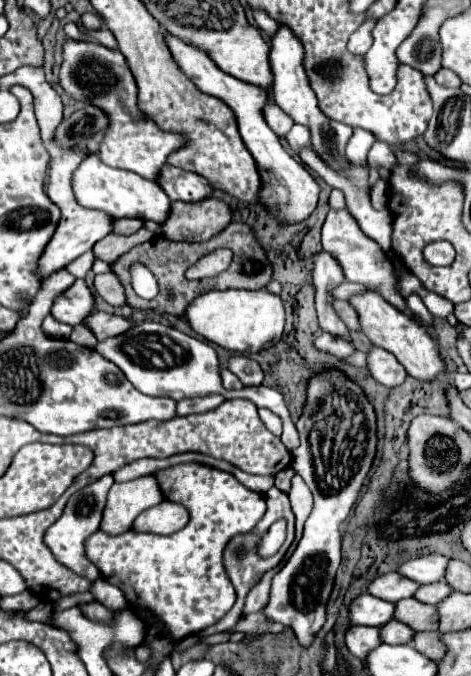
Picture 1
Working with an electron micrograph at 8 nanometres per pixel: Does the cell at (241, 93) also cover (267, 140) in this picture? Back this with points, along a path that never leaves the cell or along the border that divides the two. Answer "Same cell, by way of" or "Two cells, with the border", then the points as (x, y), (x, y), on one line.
Same cell, by way of (249, 116)

